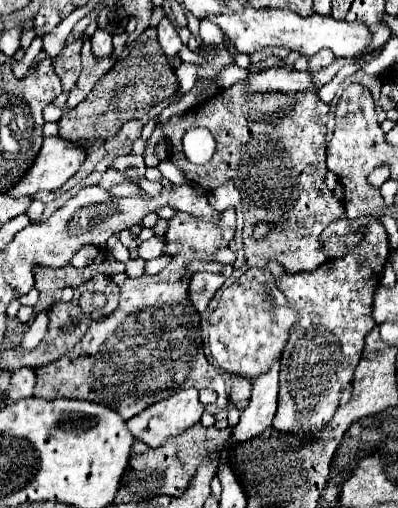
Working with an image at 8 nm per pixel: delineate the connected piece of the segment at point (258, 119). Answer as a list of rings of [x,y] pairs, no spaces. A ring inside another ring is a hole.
[[[245,82],[233,84],[229,90],[217,92],[213,98],[205,100],[203,104],[187,110],[185,114],[169,118],[165,124],[165,136],[175,142],[175,150],[171,154],[171,162],[183,172],[185,180],[195,182],[203,190],[213,190],[221,186],[227,180],[233,180],[235,186],[241,190],[243,196],[243,214],[245,214],[245,226],[243,226],[243,250],[245,260],[249,268],[263,268],[267,262],[277,260],[283,264],[285,272],[309,272],[321,266],[327,256],[321,248],[319,234],[323,228],[339,218],[345,218],[343,204],[333,196],[333,192],[325,186],[325,122],[327,122],[329,106],[321,102],[315,90],[286,94],[282,92],[268,92],[262,94],[249,94],[245,90]],[[195,126],[205,126],[215,142],[217,152],[213,158],[201,166],[195,166],[187,160],[181,148],[181,138],[187,130]],[[257,222],[275,222],[277,228],[271,234],[265,234],[263,240],[253,238],[253,230]]]

